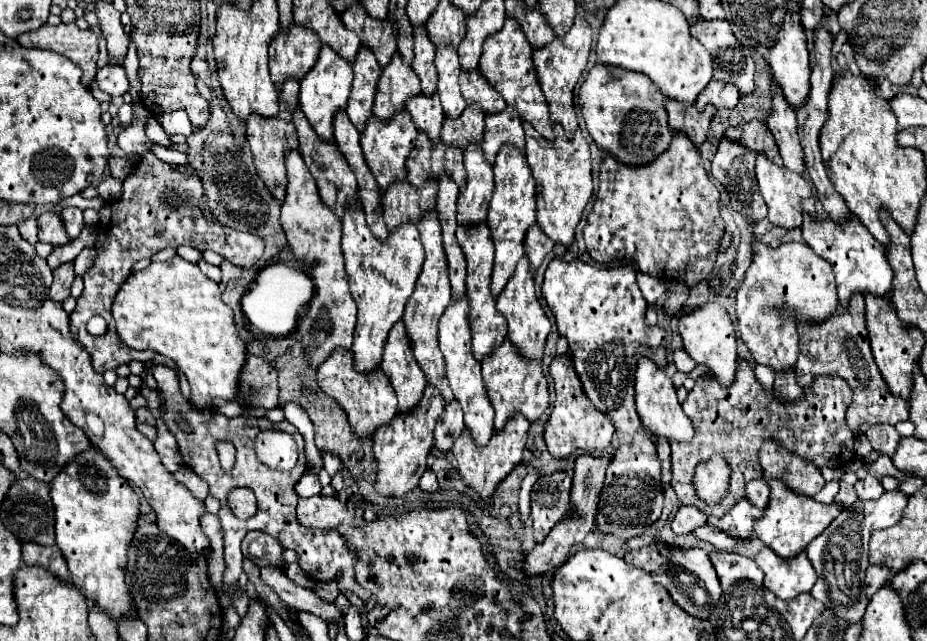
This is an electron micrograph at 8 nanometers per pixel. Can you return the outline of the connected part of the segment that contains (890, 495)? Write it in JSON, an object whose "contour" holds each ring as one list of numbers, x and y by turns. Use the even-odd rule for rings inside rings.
{"contour":[[900,489,886,491,876,501,856,501,852,507,842,509,830,527,808,545,808,559,818,573,818,581,810,593,838,617,844,617,850,623,864,617,864,609,868,605,868,597,864,593,864,573,868,567,870,533,894,525,900,519,906,501,908,495]]}

